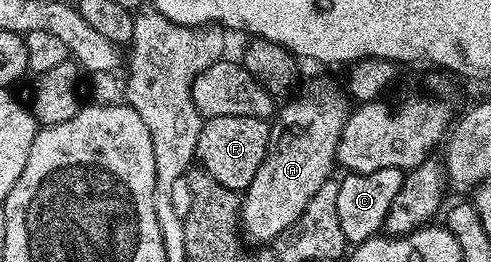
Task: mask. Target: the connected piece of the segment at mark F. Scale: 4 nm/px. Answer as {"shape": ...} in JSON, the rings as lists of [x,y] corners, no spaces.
{"shape":[[[208,118],[201,125],[197,143],[196,163],[232,192],[240,193],[249,187],[255,170],[263,166],[269,145],[269,120],[259,118]]]}

